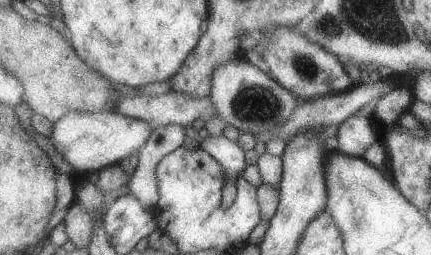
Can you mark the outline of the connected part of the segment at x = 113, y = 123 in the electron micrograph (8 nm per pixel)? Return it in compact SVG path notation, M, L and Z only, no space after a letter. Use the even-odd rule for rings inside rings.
M117 111L74 112L54 124L50 140L66 162L76 170L76 174L82 170L82 174L87 177L104 168L120 165L126 158L137 154L148 143L153 130L148 121L125 116Z

